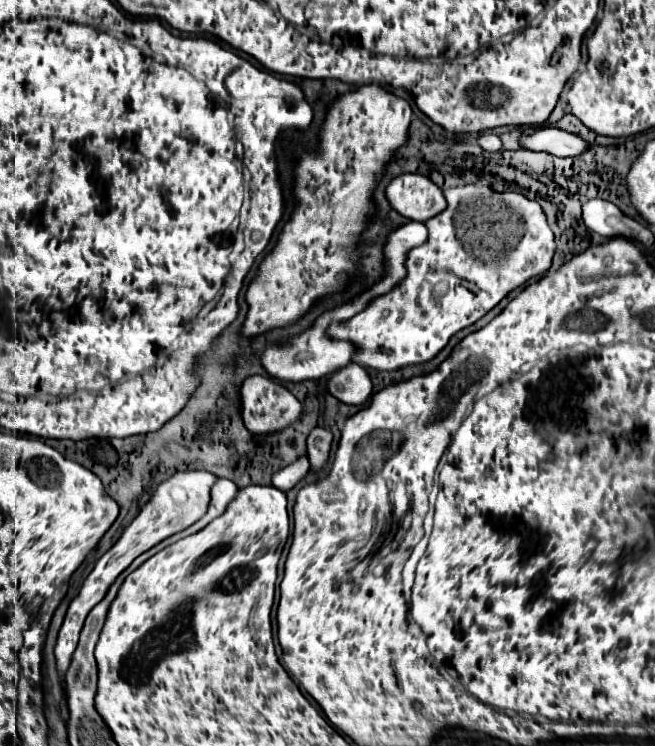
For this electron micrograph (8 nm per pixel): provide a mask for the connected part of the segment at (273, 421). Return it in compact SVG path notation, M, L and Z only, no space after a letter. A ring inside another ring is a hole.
M266 376L246 378L246 382L240 388L240 396L242 396L242 418L246 426L254 430L254 434L268 434L270 430L286 428L290 426L290 422L294 422L300 416L300 410L302 410L300 402L282 384Z

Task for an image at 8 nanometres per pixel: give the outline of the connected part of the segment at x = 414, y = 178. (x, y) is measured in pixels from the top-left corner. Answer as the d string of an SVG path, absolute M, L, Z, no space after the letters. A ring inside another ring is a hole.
M400 174L386 186L390 206L410 220L424 222L446 208L442 190L422 174Z

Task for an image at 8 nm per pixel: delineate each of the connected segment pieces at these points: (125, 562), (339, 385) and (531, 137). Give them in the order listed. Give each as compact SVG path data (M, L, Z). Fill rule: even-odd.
M192 470L192 472L176 472L174 476L170 476L168 480L160 482L154 496L142 506L140 514L124 528L122 536L116 540L116 544L94 564L94 570L88 574L88 578L84 580L78 596L70 602L68 606L68 612L66 612L66 618L64 618L64 624L60 628L60 634L58 634L58 644L56 644L56 666L58 666L58 678L60 678L60 686L62 686L62 700L60 700L60 716L64 720L64 724L68 726L68 718L70 718L70 712L68 712L68 702L66 702L66 670L72 662L72 654L78 646L78 636L80 636L80 630L84 626L84 620L88 616L88 612L92 610L92 606L96 606L106 590L110 588L110 584L116 580L116 576L126 570L132 560L136 556L140 556L142 552L150 550L152 546L156 546L158 542L162 542L164 538L188 528L192 522L196 522L198 518L202 518L202 514L206 512L206 506L210 502L210 486L216 482L216 476L210 474L210 472L204 472L204 470Z
M350 364L330 374L326 390L344 404L360 406L372 396L372 380L362 366Z
M556 126L536 128L528 136L520 136L520 148L532 152L548 152L554 156L578 156L590 144L576 134L564 132Z

